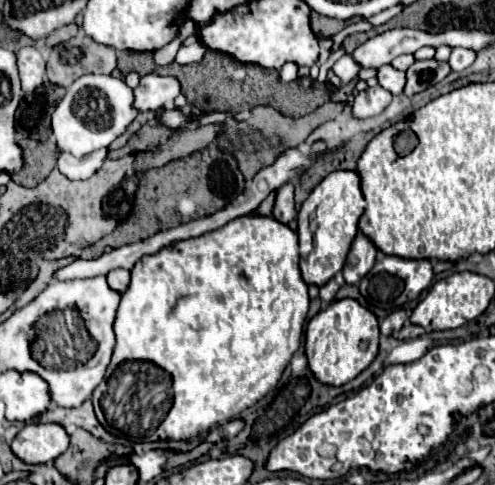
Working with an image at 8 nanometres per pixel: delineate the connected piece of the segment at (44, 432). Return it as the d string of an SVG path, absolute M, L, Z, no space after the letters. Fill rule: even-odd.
M32 423L26 425L10 443L12 453L28 465L52 463L68 449L70 437L64 427L56 423Z

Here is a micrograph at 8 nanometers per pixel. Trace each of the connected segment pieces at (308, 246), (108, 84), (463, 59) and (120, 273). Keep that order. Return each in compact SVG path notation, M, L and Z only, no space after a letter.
M334 171L322 179L302 203L298 211L298 243L300 243L300 271L306 285L326 285L346 261L350 245L358 233L358 219L364 213L364 197L360 191L360 177L354 171Z
M82 75L68 87L64 99L56 105L51 116L49 140L58 145L60 151L82 157L102 147L108 149L108 145L136 119L136 115L134 91L122 79L112 75Z
M456 47L456 49L452 49L448 65L452 71L464 71L466 67L470 67L474 63L474 59L476 59L474 51L464 49L464 47Z
M114 269L106 277L108 277L108 285L118 293L124 293L130 285L130 271L128 269Z

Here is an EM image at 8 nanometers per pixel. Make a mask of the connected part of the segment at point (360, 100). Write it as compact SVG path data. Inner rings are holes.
M370 87L362 93L358 93L358 97L354 99L354 117L358 117L358 119L374 117L390 105L390 99L392 99L392 95L386 89Z

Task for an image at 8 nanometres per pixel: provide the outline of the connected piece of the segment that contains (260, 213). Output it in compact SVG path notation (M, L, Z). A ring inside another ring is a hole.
M276 191L270 193L270 197L266 197L266 201L262 201L262 205L258 205L258 209L250 211L250 215L254 215L254 217L268 217L268 215L272 215L274 197L276 197Z

